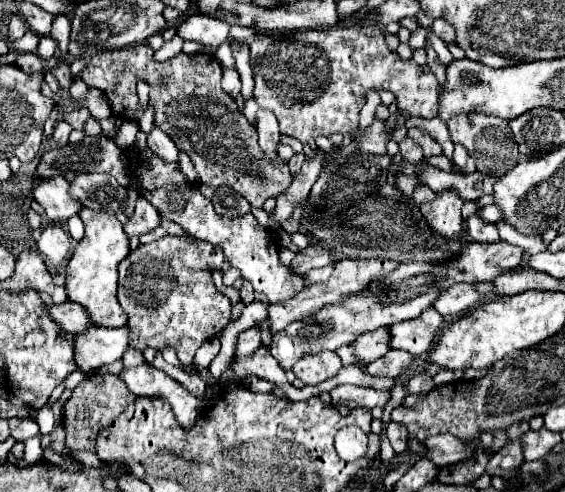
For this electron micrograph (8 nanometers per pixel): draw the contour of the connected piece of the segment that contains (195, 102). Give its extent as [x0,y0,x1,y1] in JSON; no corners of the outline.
[80,45,292,207]

